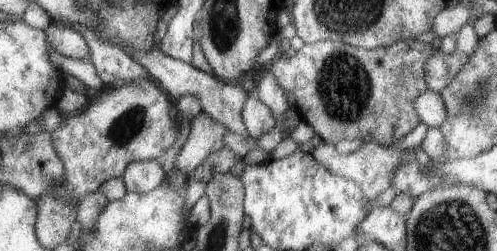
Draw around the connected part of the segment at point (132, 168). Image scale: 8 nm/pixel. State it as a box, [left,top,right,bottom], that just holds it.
[121,159,164,193]

